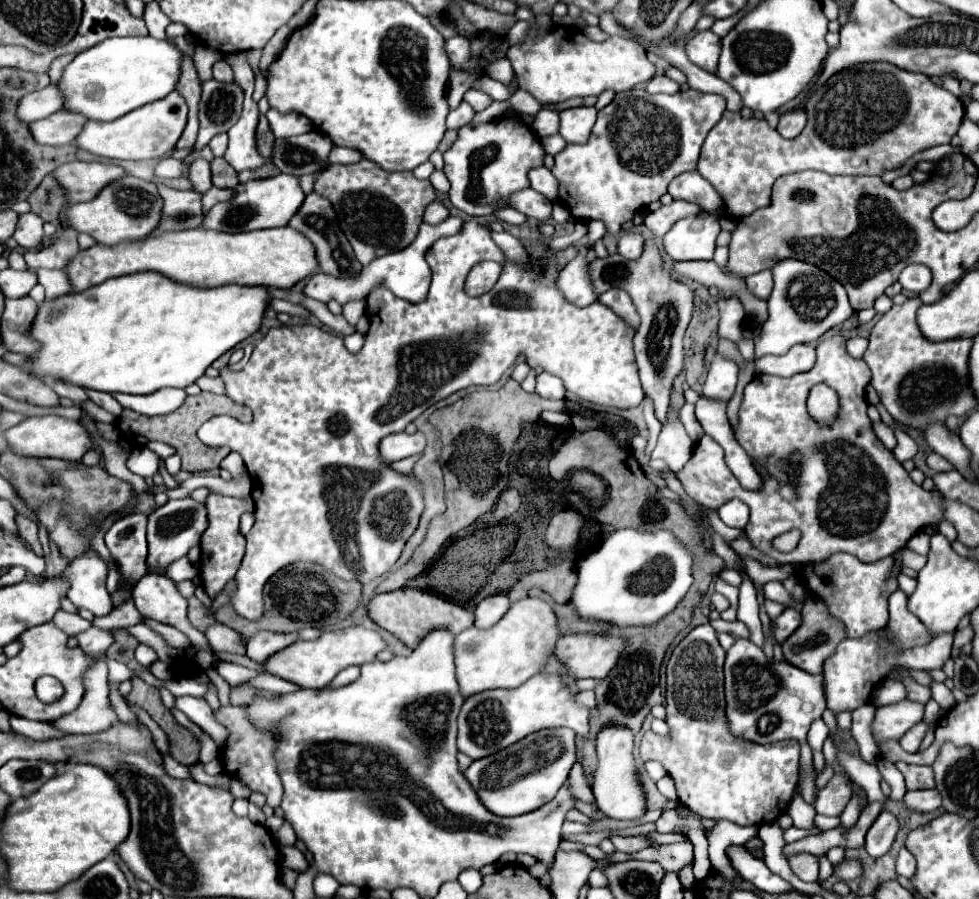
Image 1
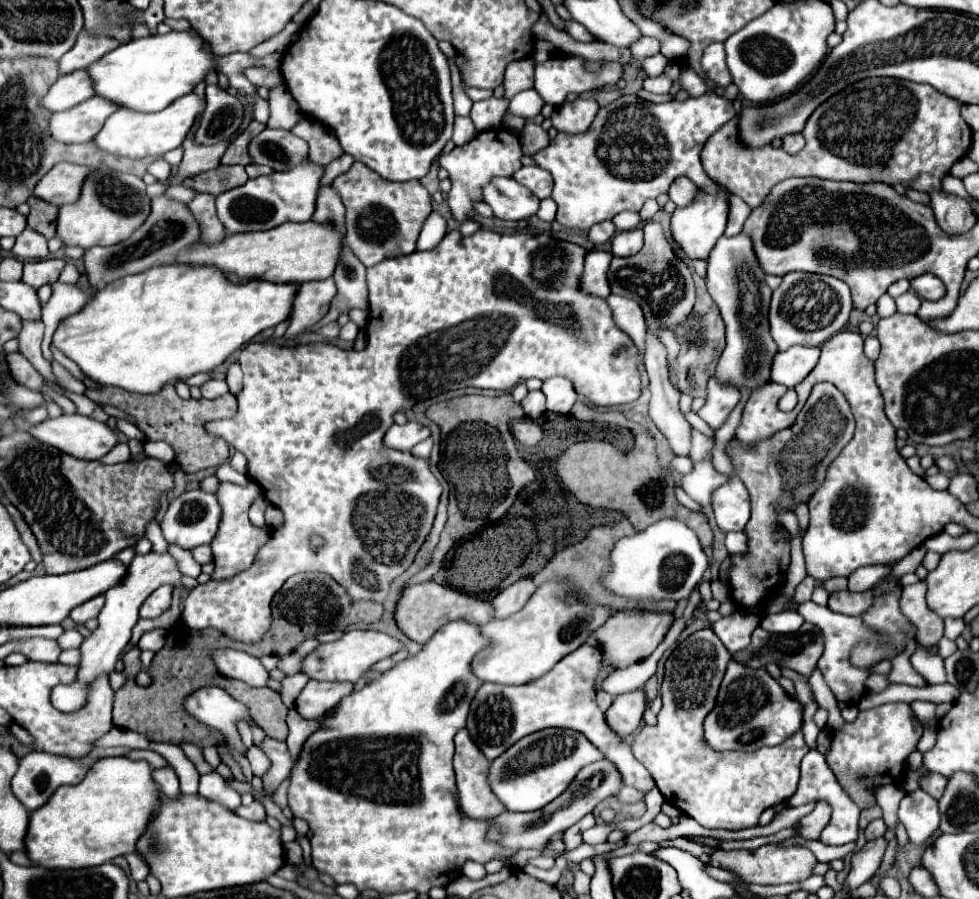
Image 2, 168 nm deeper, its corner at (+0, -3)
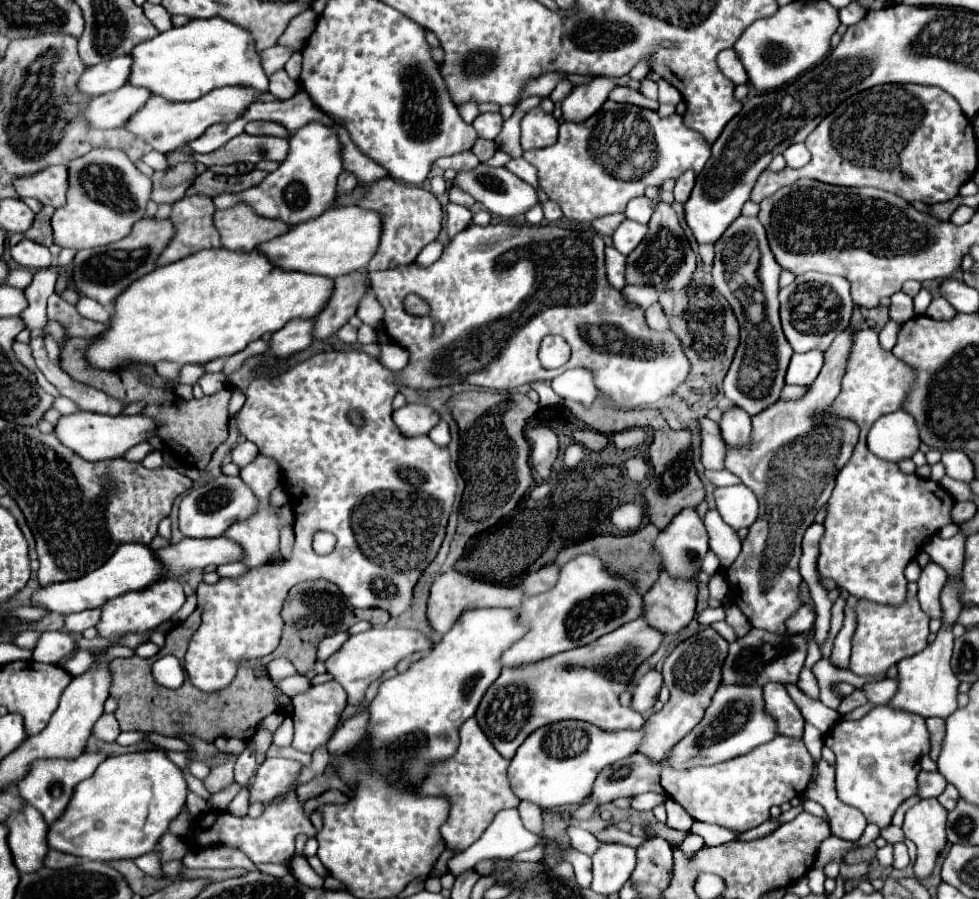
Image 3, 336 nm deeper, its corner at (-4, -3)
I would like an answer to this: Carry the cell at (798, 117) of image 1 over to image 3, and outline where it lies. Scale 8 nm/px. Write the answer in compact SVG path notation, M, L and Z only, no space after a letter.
M795 143L791 145L785 153L783 153L785 161L787 161L787 167L791 169L801 169L805 167L809 161L811 161L811 153L807 151L807 147L803 143Z

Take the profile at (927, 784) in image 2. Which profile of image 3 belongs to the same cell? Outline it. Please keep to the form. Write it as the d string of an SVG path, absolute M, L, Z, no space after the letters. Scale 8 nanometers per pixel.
M947 785L947 789L937 799L945 809L951 811L951 809L955 809L955 803L959 801L959 791L955 789L955 785Z

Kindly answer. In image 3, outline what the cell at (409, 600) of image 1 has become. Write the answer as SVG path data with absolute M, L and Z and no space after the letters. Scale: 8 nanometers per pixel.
M455 569L443 573L433 585L431 585L431 597L429 597L429 609L427 609L427 617L429 623L435 631L439 633L447 633L455 621L459 619L459 615L467 609L479 609L479 607L519 607L523 601L523 591L521 587L501 587L495 583L487 583L487 581L479 581L473 579L469 575L463 575Z

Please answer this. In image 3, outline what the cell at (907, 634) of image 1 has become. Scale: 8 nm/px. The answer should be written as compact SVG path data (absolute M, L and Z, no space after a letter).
M929 561L927 567L923 567L921 577L919 577L919 603L921 609L931 617L931 619L941 619L941 603L939 603L939 593L943 589L943 583L947 581L947 573L943 567L937 563Z

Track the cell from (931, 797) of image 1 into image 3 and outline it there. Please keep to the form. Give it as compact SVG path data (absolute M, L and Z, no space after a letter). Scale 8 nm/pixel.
M921 799L905 813L905 837L917 845L917 861L913 865L915 877L927 879L933 873L939 853L947 845L947 809L937 799Z

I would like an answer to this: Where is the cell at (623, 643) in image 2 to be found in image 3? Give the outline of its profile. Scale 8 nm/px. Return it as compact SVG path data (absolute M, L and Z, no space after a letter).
M661 571L659 583L645 593L645 619L661 633L677 633L691 623L697 605L697 581L673 579Z

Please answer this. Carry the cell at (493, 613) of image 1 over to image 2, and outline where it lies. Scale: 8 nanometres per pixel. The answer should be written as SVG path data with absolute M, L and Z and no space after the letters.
M521 579L517 583L513 583L511 587L507 587L505 591L501 591L493 601L493 619L503 619L507 615L513 615L515 611L519 611L527 599L533 595L535 591L535 585L531 583L531 579Z

